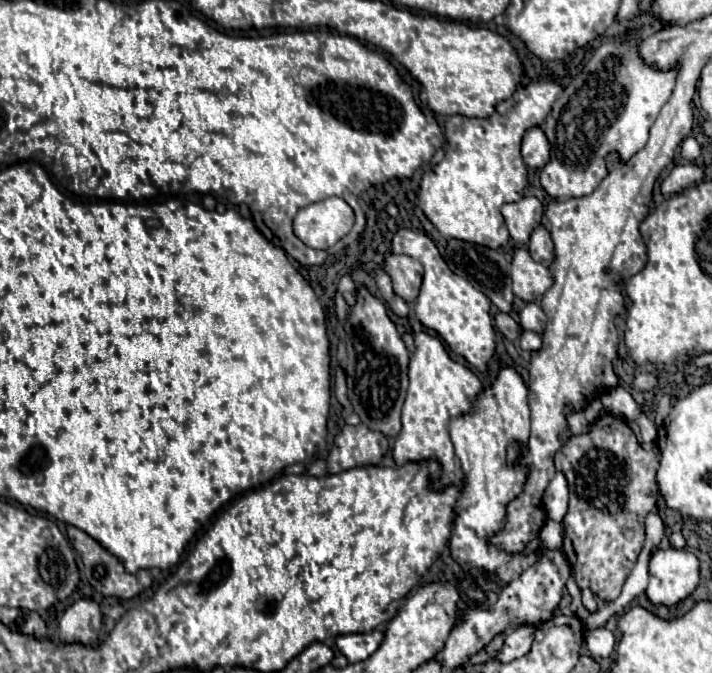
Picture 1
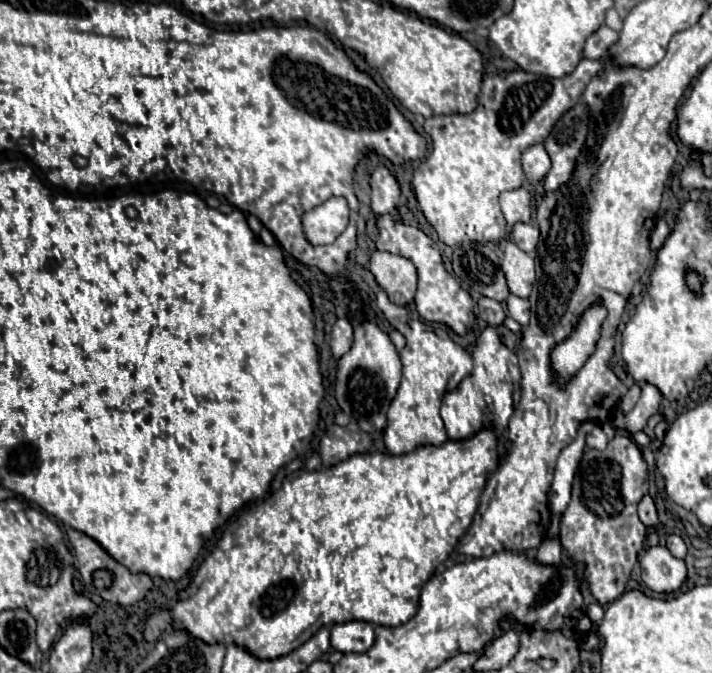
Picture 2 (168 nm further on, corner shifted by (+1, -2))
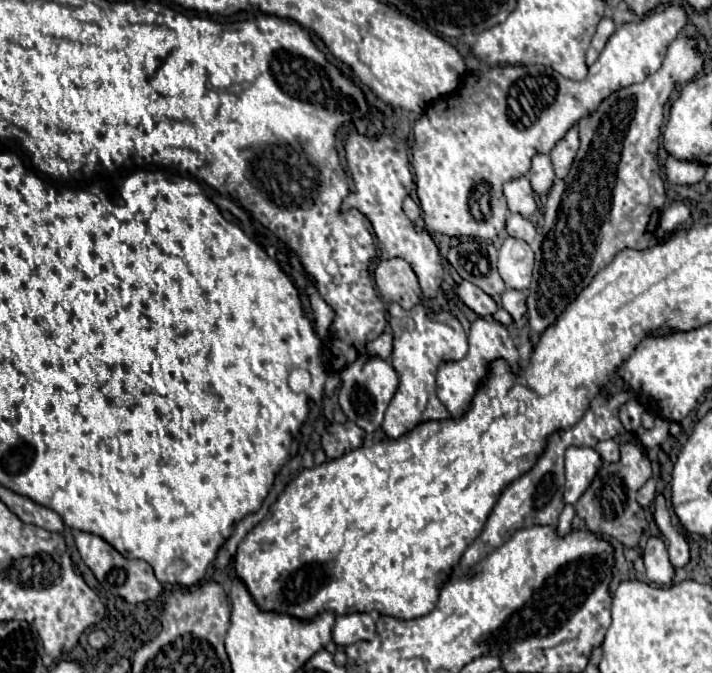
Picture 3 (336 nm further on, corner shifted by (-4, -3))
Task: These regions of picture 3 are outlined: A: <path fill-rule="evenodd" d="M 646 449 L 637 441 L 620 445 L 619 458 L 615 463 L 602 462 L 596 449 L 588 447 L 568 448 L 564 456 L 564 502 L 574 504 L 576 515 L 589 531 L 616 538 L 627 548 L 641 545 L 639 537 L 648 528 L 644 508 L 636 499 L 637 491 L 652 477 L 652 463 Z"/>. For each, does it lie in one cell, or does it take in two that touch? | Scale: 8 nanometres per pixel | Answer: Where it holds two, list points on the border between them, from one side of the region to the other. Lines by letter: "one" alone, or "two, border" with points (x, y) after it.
A: two, border (602, 462), (590, 485), (575, 504)

